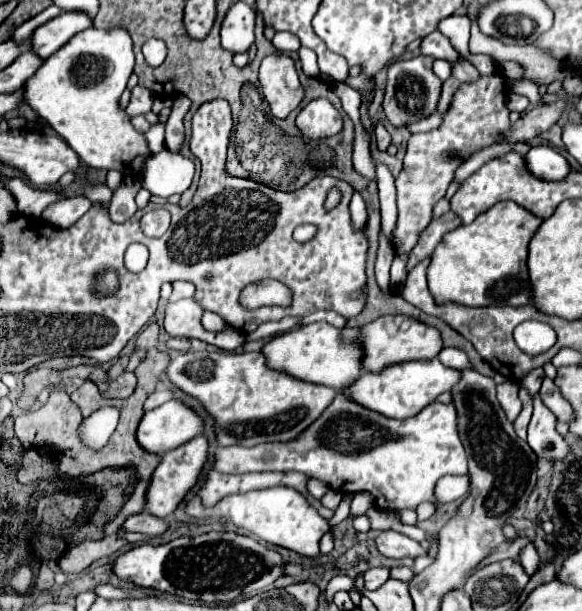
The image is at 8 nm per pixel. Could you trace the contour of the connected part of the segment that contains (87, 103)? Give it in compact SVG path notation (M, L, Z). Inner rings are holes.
M89 27L49 55L41 69L23 85L23 101L69 143L69 147L95 169L117 169L123 177L139 177L151 151L143 133L135 131L131 117L119 107L121 93L133 73L133 43L125 29Z

